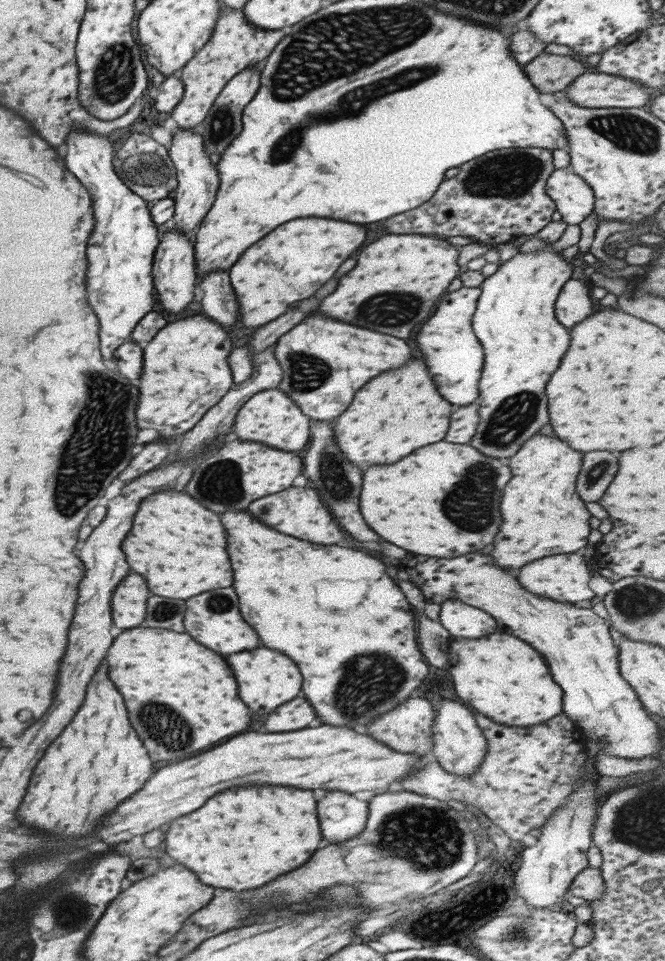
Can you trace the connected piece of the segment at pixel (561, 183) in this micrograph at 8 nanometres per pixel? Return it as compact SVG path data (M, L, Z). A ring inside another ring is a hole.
M569 166L554 168L547 177L545 189L565 225L579 225L592 213L594 194Z

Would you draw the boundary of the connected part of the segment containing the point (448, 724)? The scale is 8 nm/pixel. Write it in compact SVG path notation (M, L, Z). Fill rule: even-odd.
M443 700L438 710L435 710L432 726L433 752L431 758L440 764L440 767L449 774L457 776L471 776L485 756L485 741L481 730L478 728L473 712L459 702Z

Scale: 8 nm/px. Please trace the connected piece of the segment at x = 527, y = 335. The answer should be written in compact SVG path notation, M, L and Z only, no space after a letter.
M547 242L543 251L532 254L518 252L511 259L501 262L496 271L479 285L480 295L476 300L471 328L482 346L484 357L481 377L477 382L479 419L475 434L468 444L483 456L499 458L499 461L513 456L523 442L527 442L533 434L539 432L541 426L547 424L543 388L569 346L567 330L555 320L554 302L563 283L571 278L572 265L559 256L560 252L551 249L552 244Z

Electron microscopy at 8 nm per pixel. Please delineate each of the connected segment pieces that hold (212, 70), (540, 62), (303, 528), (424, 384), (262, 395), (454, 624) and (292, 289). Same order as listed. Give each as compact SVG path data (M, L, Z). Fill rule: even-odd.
M221 3L219 16L215 20L215 26L209 40L176 74L182 82L183 94L169 116L177 124L177 128L198 130L209 107L213 104L213 100L217 98L225 83L233 78L237 72L241 72L243 68L261 65L282 36L281 30L267 31L255 28L245 20L241 9L231 10L231 8L225 8Z
M542 52L522 65L529 82L540 92L553 93L564 90L577 76L586 72L574 56Z
M287 488L285 492L275 492L273 496L263 496L261 500L253 500L247 506L247 510L249 510L251 516L255 516L261 524L269 526L271 530L281 532L285 536L305 540L309 544L331 546L331 544L337 544L343 538L341 530L331 520L327 508L321 504L317 492L309 490L309 488Z
M417 358L417 360L411 360L409 364L405 364L405 368L397 368L393 372L383 372L375 380L369 380L369 384L365 384L365 388L359 388L355 392L353 402L343 412L343 416L339 415L334 420L333 438L335 438L335 444L337 444L339 452L343 454L343 458L357 468L393 464L421 446L443 440L452 411L451 404L441 400L441 396L437 396L437 390L433 388L433 382L427 374L425 364L421 362L421 358Z
M271 388L253 394L241 404L232 424L232 432L237 434L237 439L259 442L275 450L297 454L309 442L310 420L287 394L279 388Z
M445 600L441 604L438 618L440 625L451 636L457 636L457 638L475 640L475 638L495 632L495 628L497 628L495 620L489 614L485 614L477 608L471 608L459 600Z
M305 218L277 226L273 232L257 240L257 244L249 246L229 268L229 280L239 304L239 326L264 326L281 316L289 304L311 296L333 276L339 264L361 246L363 240L363 228L339 220Z

